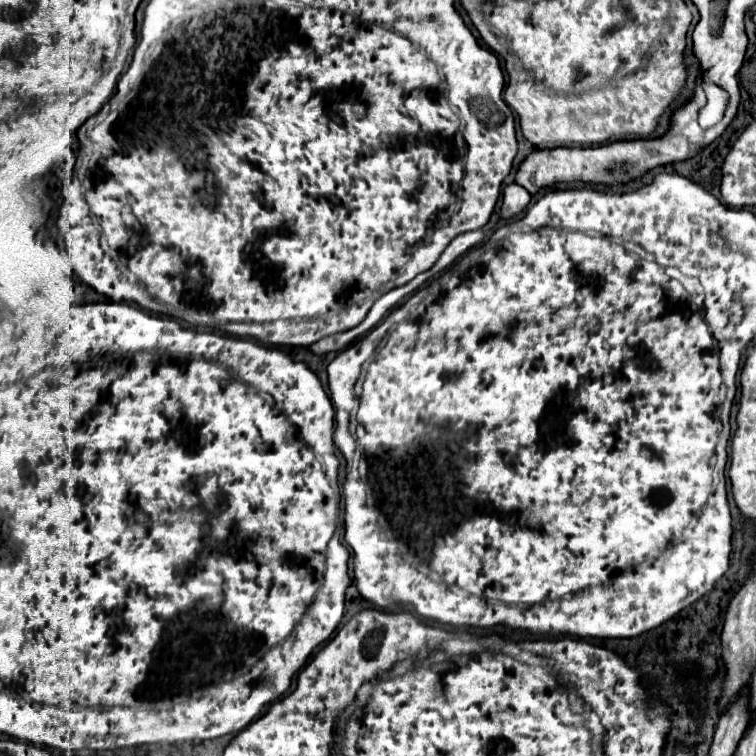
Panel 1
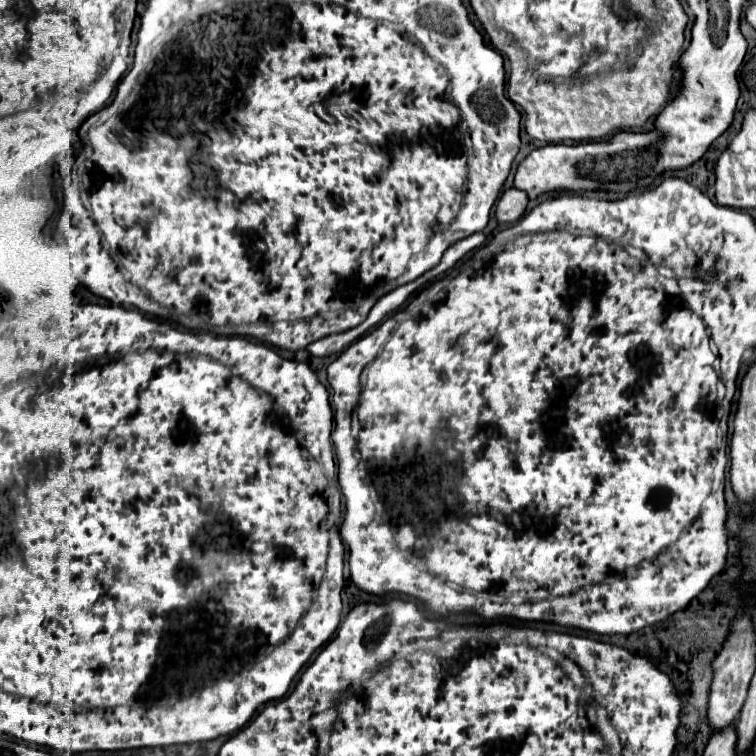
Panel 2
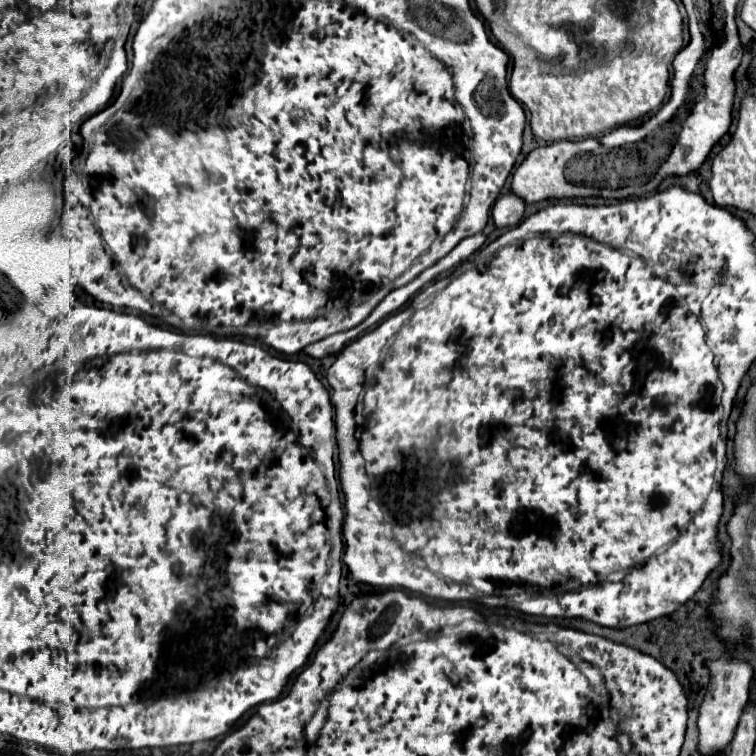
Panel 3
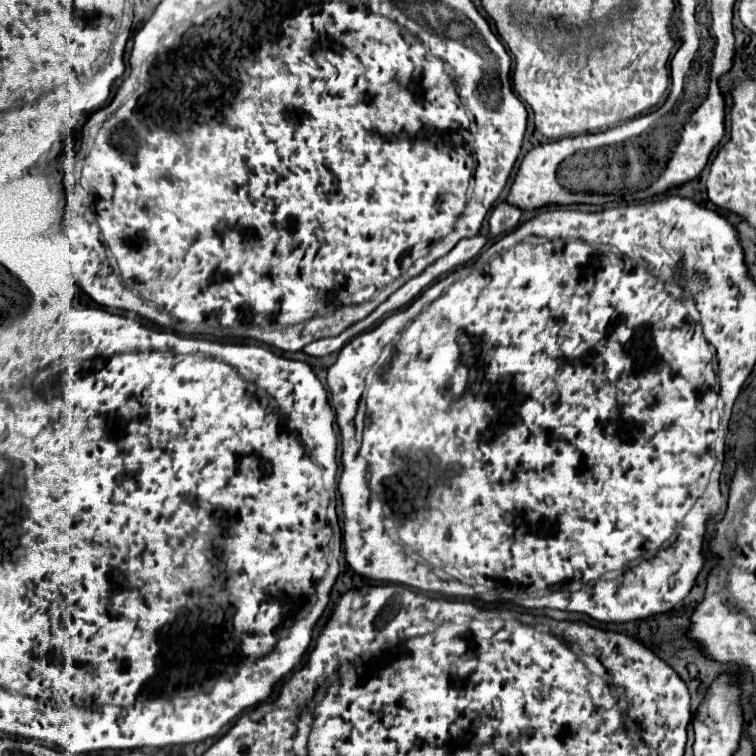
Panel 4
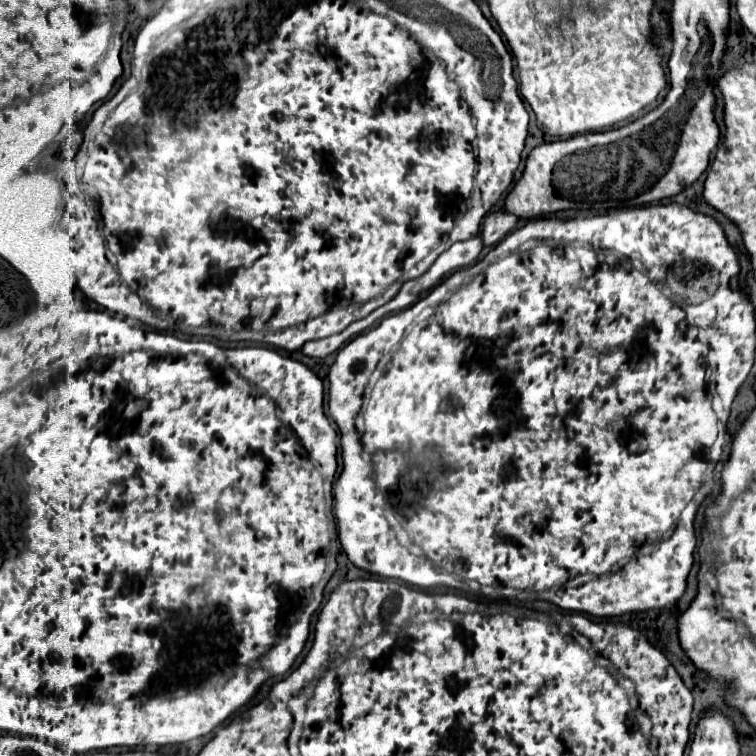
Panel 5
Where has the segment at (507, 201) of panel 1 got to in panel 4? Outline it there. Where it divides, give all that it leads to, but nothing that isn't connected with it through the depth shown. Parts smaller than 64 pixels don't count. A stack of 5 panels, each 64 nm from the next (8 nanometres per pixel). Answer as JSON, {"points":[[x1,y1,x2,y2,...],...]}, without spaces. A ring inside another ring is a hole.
{"points":[[506,200,500,202,500,204,492,210,492,214,490,214,490,218,488,218,490,236,500,236,500,234,516,228,518,222,520,222,520,216,522,216,522,210,520,210,518,206,508,204]]}

